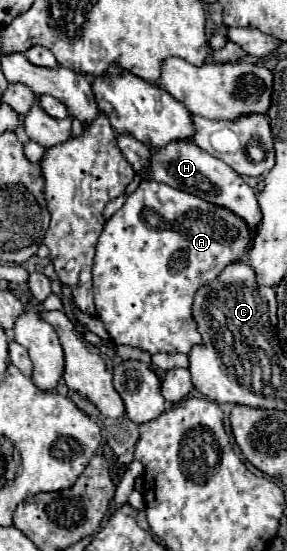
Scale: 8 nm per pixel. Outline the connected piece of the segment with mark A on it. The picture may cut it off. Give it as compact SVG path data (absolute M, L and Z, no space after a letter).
M142 181L138 185L138 189L134 193L128 195L126 203L106 221L104 229L102 229L102 235L96 243L96 267L94 267L94 301L96 301L96 313L98 313L98 319L104 323L106 331L110 333L112 341L116 345L130 345L130 347L138 347L138 349L144 349L148 351L150 355L152 353L160 353L160 351L166 351L166 353L188 353L190 347L194 343L202 343L202 337L198 335L196 327L194 327L194 321L192 321L192 299L194 299L194 293L200 285L206 285L206 279L214 279L222 267L234 263L234 261L240 261L240 259L246 259L246 245L248 245L248 239L250 239L250 231L246 227L246 223L242 223L242 219L238 219L234 213L222 209L222 207L214 207L210 203L206 203L204 199L198 199L190 193L184 193L184 191L178 191L166 183L158 183L158 181Z

